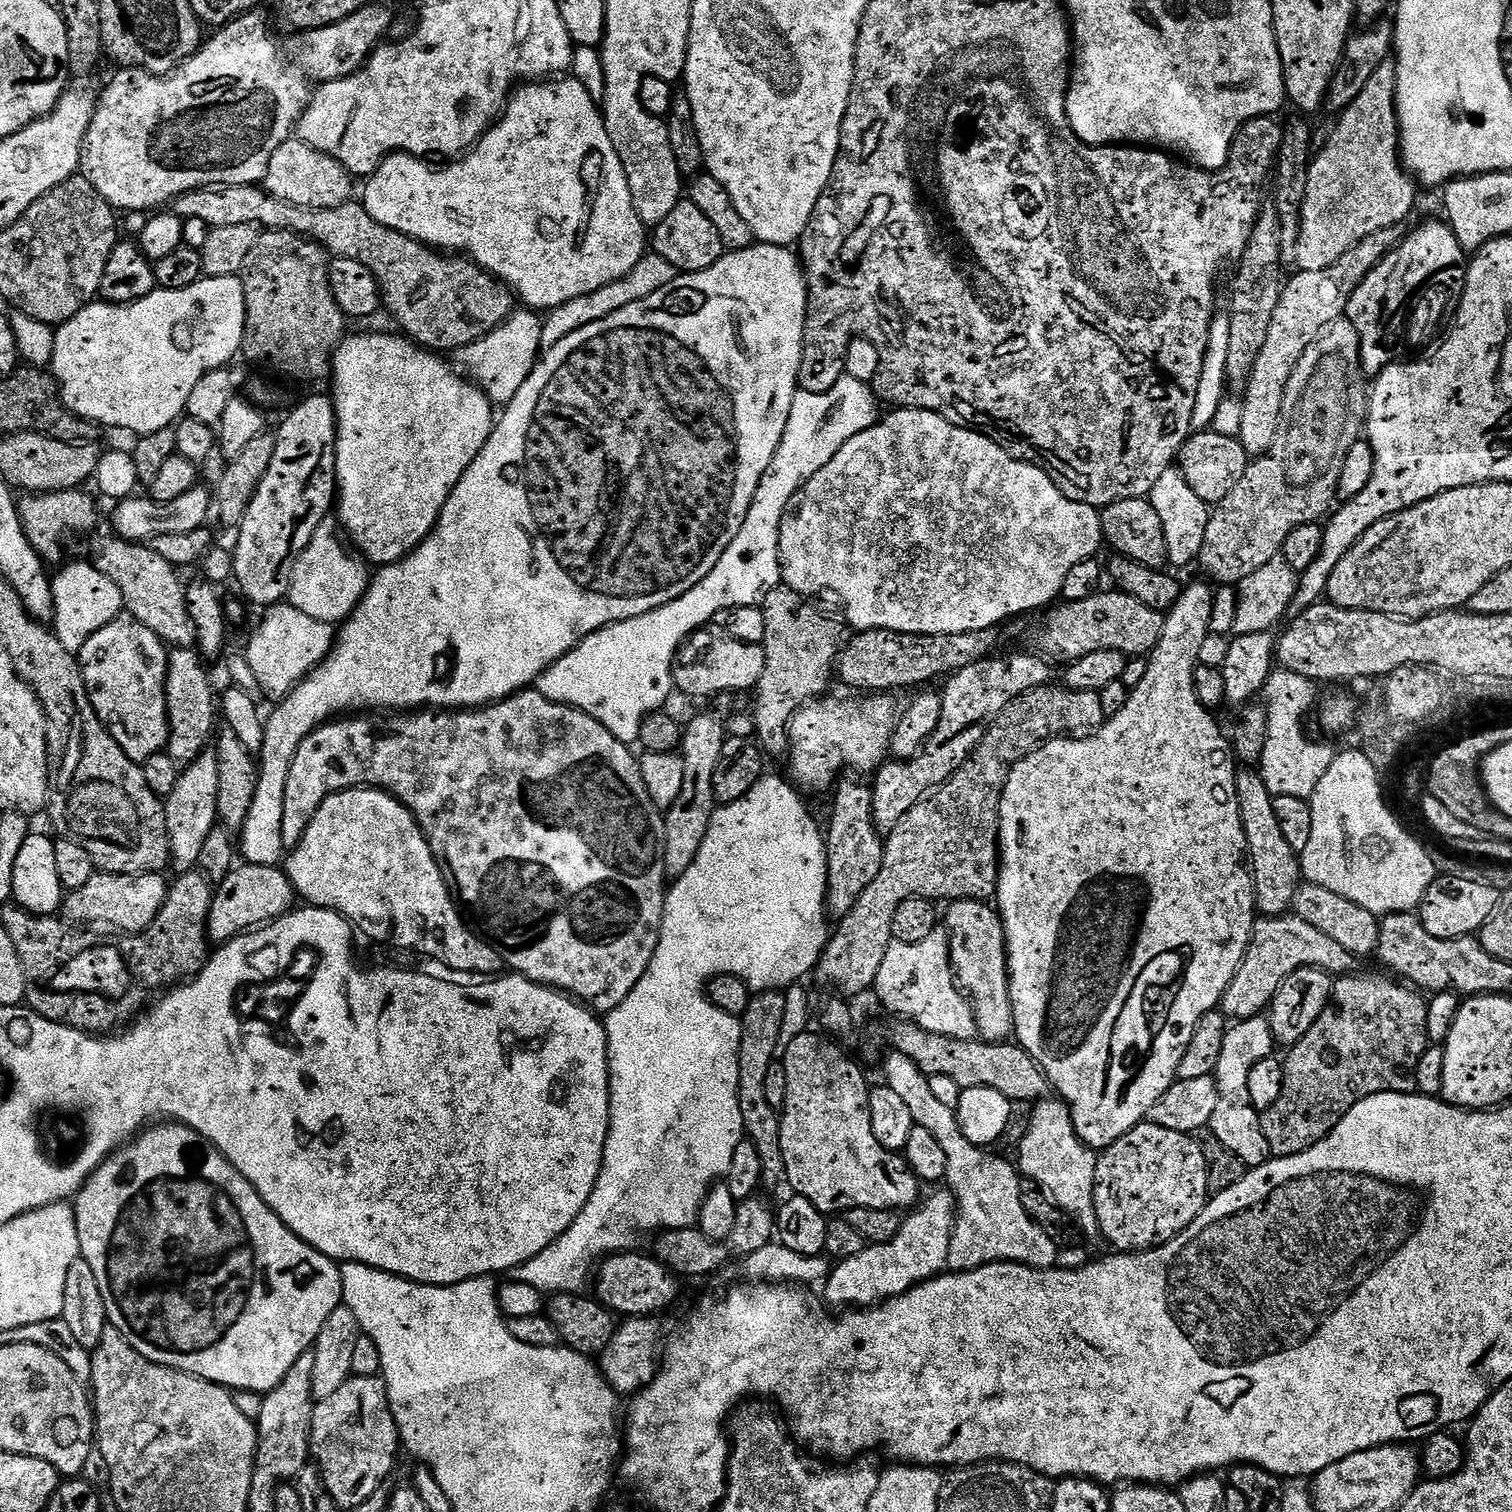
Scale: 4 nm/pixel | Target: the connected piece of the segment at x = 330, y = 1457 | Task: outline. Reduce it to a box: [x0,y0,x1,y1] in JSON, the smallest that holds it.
[310,1376,401,1510]

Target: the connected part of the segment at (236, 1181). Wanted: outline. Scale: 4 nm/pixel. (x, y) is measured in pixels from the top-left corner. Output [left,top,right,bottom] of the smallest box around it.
[74,1123,344,1393]

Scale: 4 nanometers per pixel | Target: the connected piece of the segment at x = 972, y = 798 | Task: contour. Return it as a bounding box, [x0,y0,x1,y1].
[818,682,1106,998]

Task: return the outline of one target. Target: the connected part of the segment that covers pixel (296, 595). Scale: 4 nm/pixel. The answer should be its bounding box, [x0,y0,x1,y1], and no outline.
[286,522,370,626]

